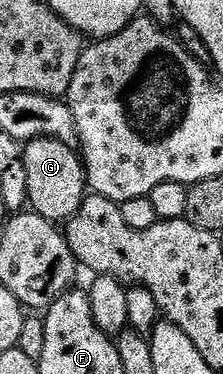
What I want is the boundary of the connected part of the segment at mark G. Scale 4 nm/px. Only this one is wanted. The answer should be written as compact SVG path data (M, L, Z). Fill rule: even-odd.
M37 137L28 139L23 143L23 156L25 157L25 174L29 180L29 197L27 202L34 214L45 217L53 224L66 224L77 213L77 209L83 204L89 194L87 185L87 170L83 168L80 152L74 146L53 137Z

